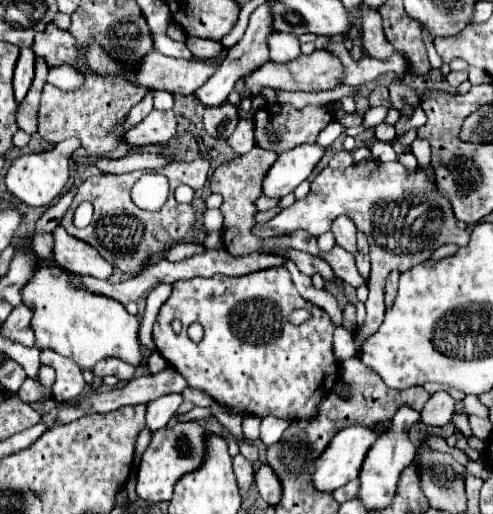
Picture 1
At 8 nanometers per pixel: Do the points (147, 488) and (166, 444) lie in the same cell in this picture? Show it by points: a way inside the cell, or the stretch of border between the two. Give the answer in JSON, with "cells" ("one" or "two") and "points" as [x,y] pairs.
{"cells":"one","points":[[161,468]]}

